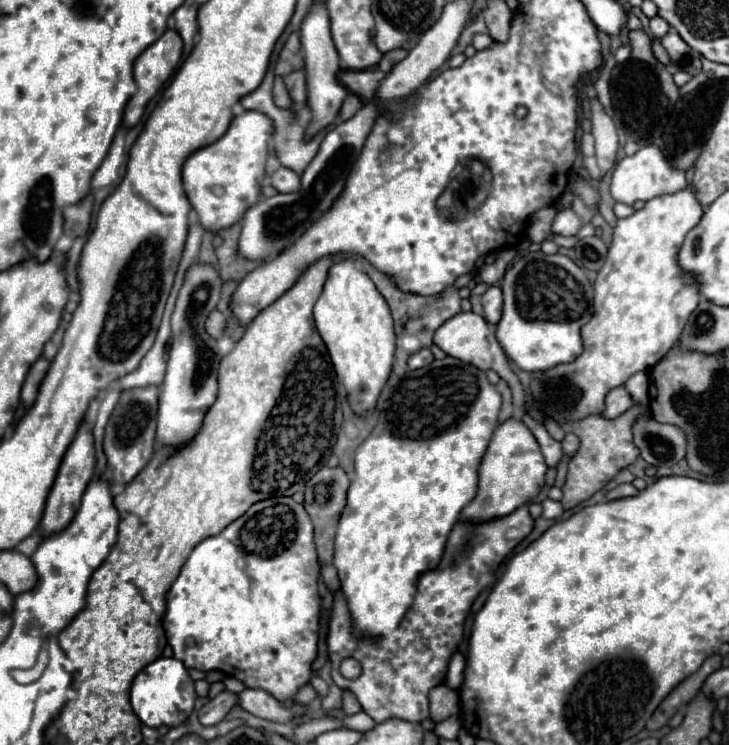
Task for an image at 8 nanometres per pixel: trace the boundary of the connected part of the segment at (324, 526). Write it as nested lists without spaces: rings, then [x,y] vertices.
[[[321,467],[305,487],[305,511],[309,513],[313,527],[315,527],[315,545],[317,545],[317,555],[319,555],[319,567],[321,567],[321,579],[325,587],[335,593],[341,585],[335,565],[333,565],[333,551],[335,551],[335,527],[339,523],[339,515],[347,503],[347,487],[349,487],[349,477],[341,467]]]

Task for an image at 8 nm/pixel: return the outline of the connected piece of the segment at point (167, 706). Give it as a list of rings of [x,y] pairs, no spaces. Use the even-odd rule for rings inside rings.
[[[159,657],[157,661],[149,663],[131,685],[131,707],[135,715],[147,725],[147,727],[177,727],[183,725],[185,719],[191,715],[195,705],[197,693],[193,679],[189,677],[185,665],[175,657]]]

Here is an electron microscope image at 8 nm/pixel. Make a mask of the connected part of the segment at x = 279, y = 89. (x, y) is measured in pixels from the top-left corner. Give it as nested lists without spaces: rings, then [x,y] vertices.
[[[275,77],[275,87],[273,87],[273,99],[275,99],[275,105],[281,107],[281,109],[291,109],[291,97],[285,89],[285,83],[281,77]]]

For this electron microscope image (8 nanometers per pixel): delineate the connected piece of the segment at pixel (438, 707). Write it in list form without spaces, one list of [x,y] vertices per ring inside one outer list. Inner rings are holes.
[[[447,685],[433,687],[429,693],[429,701],[431,701],[431,719],[435,723],[443,721],[459,711],[459,693],[449,689]]]

